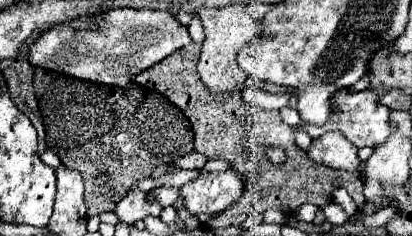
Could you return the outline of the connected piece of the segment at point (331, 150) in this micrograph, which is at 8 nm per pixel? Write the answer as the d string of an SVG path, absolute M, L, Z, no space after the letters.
M338 131L326 133L318 141L312 143L308 155L322 165L328 165L332 169L346 169L346 171L358 171L362 177L366 173L364 161L358 159L356 147Z

